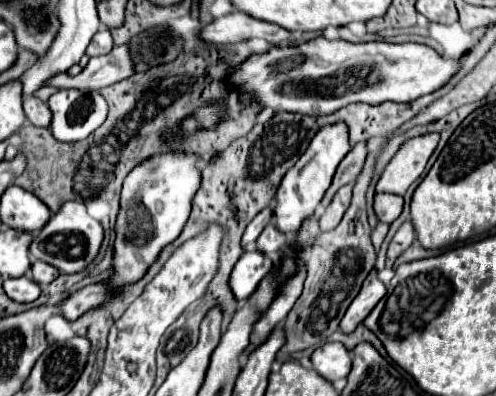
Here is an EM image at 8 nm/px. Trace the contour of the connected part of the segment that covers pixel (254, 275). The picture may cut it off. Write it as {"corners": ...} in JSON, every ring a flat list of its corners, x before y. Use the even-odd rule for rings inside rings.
{"corners":[[246,251,230,273,228,285,230,291,234,293,234,299,238,301,248,299,256,291,258,283,270,273,270,269,272,269,272,259,268,259,260,251]]}

